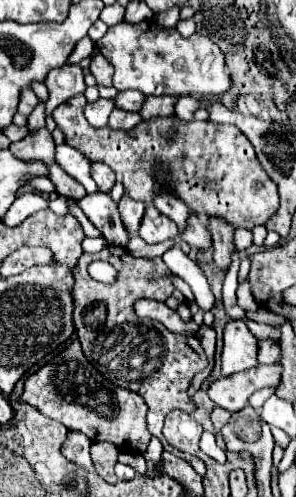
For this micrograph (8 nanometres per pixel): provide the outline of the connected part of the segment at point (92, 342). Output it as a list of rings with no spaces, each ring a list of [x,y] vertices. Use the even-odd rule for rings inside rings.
[[[105,245],[99,253],[83,253],[77,261],[77,267],[73,267],[73,321],[75,321],[75,331],[79,335],[79,341],[81,341],[81,347],[83,347],[83,353],[85,357],[89,359],[89,363],[93,363],[93,367],[97,367],[97,371],[101,371],[101,375],[105,375],[105,379],[113,381],[117,387],[125,387],[129,391],[135,391],[139,393],[145,403],[149,405],[149,413],[147,413],[147,427],[149,427],[149,433],[155,435],[161,443],[163,443],[163,449],[185,459],[199,475],[203,475],[207,471],[205,463],[195,457],[195,455],[189,455],[189,453],[181,453],[177,449],[173,449],[165,437],[161,435],[161,429],[163,429],[163,419],[165,415],[171,411],[171,409],[180,409],[187,413],[191,413],[195,408],[195,404],[189,397],[187,397],[187,387],[193,379],[195,373],[203,371],[207,367],[207,357],[203,353],[203,347],[201,343],[195,339],[195,337],[187,337],[187,335],[177,335],[177,333],[171,333],[167,327],[163,327],[161,323],[157,321],[151,321],[151,319],[141,319],[135,315],[133,311],[133,303],[137,299],[157,299],[161,303],[167,301],[167,297],[173,293],[173,285],[171,281],[167,279],[167,273],[169,269],[165,267],[165,263],[161,261],[161,257],[155,257],[155,259],[137,259],[137,257],[131,257],[127,253],[127,249],[123,247],[117,247],[117,245]],[[93,259],[105,259],[109,261],[115,269],[117,269],[117,281],[115,283],[99,283],[95,279],[91,279],[87,275],[87,265],[89,261]],[[97,303],[105,303],[105,319],[103,321],[97,321],[93,315],[93,305]]]

